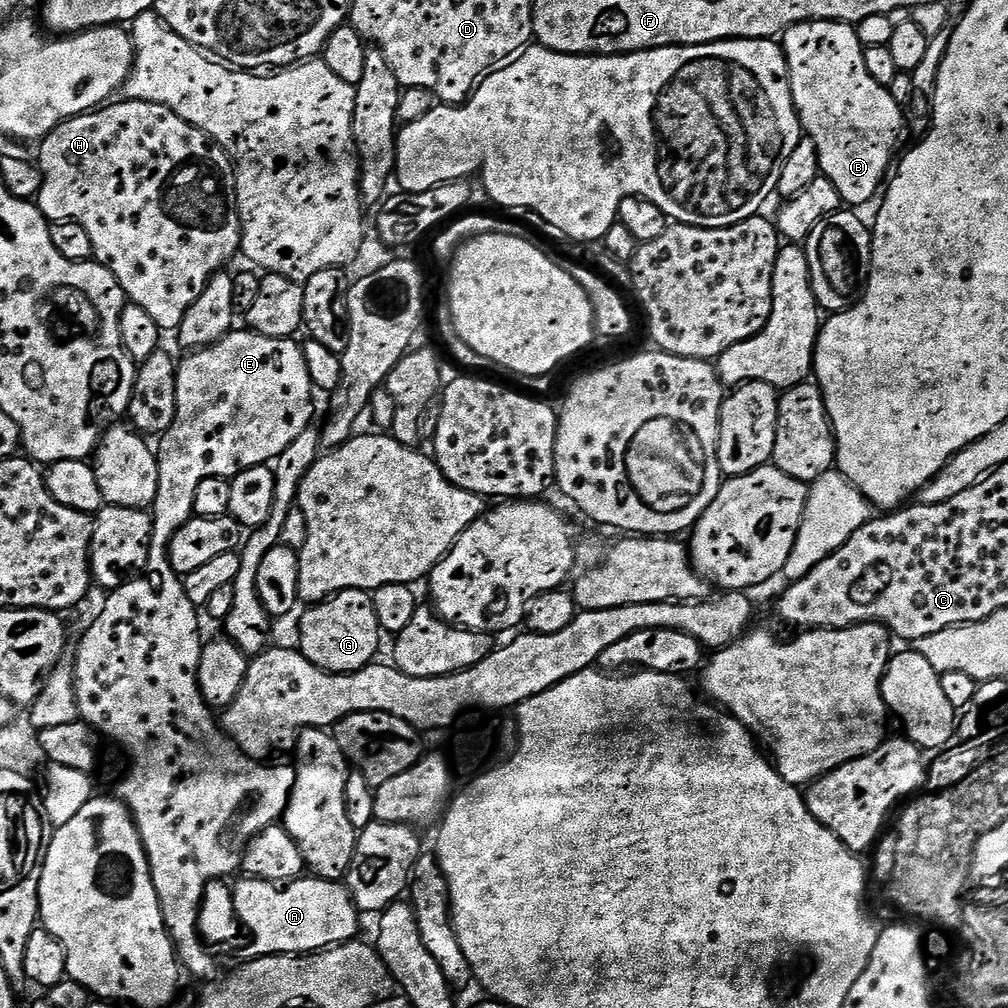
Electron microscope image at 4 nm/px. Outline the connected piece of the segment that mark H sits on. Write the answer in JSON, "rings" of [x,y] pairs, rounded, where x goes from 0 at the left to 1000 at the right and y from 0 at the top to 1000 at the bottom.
{"rings":[[[126,97],[116,98],[114,101],[108,101],[92,110],[82,111],[80,115],[74,115],[65,121],[62,121],[50,134],[39,140],[38,147],[40,147],[38,166],[40,169],[40,176],[42,177],[42,185],[40,186],[40,193],[38,195],[40,210],[52,222],[61,222],[68,218],[77,224],[81,224],[81,228],[85,228],[85,232],[89,232],[89,240],[93,240],[94,261],[100,262],[105,268],[109,268],[109,272],[113,272],[113,276],[117,276],[117,280],[121,284],[124,295],[126,295],[130,301],[141,304],[141,308],[145,308],[145,312],[149,312],[149,315],[153,315],[153,319],[157,319],[159,326],[164,330],[174,330],[179,324],[181,315],[185,315],[185,308],[188,308],[188,304],[192,304],[192,300],[196,300],[196,296],[200,296],[200,288],[204,288],[204,284],[210,279],[211,274],[223,264],[226,264],[222,262],[228,261],[238,250],[238,213],[236,212],[236,200],[234,199],[234,168],[230,160],[226,158],[226,154],[200,129],[196,129],[192,125],[188,125],[188,121],[177,117],[177,113],[173,109],[169,109],[157,101],[141,101],[140,99],[129,99]]]}

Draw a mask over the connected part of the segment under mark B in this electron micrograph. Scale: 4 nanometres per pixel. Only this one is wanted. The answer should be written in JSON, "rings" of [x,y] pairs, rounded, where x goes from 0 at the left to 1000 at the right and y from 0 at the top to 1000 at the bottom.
{"rings":[[[801,20],[800,23],[789,24],[788,27],[782,28],[776,33],[776,47],[782,63],[782,76],[784,77],[786,100],[790,106],[790,116],[794,118],[797,134],[806,139],[812,149],[816,178],[827,181],[827,188],[831,188],[834,199],[838,203],[849,204],[845,202],[861,202],[865,197],[868,199],[874,193],[875,188],[882,178],[883,168],[890,158],[890,156],[888,157],[889,146],[893,143],[893,134],[899,131],[898,108],[884,96],[882,88],[876,87],[871,81],[867,81],[867,77],[863,77],[863,69],[859,69],[858,47],[855,43],[854,33],[846,25],[833,24],[829,20]]]}

